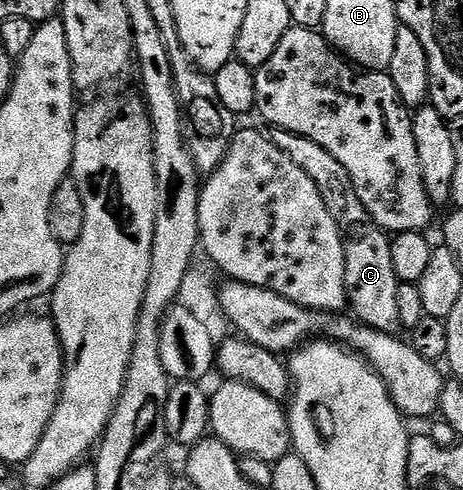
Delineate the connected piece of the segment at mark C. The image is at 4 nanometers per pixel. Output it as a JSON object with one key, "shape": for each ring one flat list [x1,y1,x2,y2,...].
{"shape":[[280,129,272,132,273,143,315,181,315,189,319,189,319,197,323,197,323,205,327,205,327,213,335,217,337,228,341,230,341,240,345,246,345,284,349,294,349,307,356,322,375,329,379,333,400,336,403,328,399,321,399,301,397,300,398,281,395,277,395,264,391,262,391,239,371,217,371,213,359,201,355,193,355,185,351,185,351,177,347,177,347,169,323,149,323,145,315,145,307,137,299,137,290,131]]}

